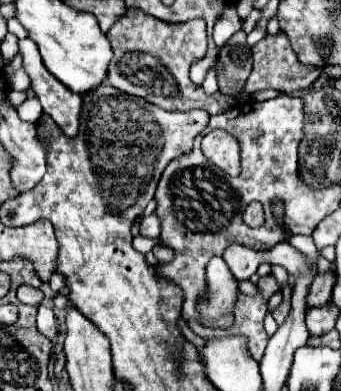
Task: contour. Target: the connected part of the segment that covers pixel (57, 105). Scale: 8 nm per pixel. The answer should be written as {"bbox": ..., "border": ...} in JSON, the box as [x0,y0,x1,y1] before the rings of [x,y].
{"bbox":[18,38,82,138],"border":[[[28,38],[18,42],[22,54],[22,68],[30,76],[30,90],[40,100],[44,114],[48,114],[66,136],[74,138],[78,132],[82,96],[68,90],[58,78],[54,78],[42,64],[36,44]]]}

